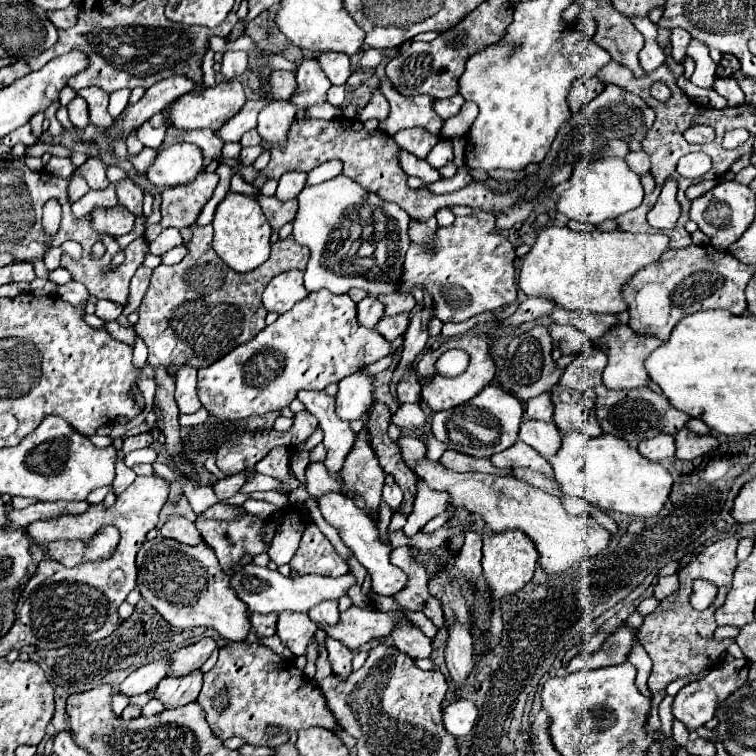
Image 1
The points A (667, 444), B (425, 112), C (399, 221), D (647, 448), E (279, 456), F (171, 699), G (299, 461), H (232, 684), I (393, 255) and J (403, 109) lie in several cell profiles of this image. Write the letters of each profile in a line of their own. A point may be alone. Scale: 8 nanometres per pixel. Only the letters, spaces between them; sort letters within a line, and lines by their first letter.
A D
B J
C I
E
F
G
H

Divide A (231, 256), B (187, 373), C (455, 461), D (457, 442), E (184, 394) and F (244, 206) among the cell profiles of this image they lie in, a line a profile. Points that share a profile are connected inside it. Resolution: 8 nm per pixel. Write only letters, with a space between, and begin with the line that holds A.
A F
B E
C
D

